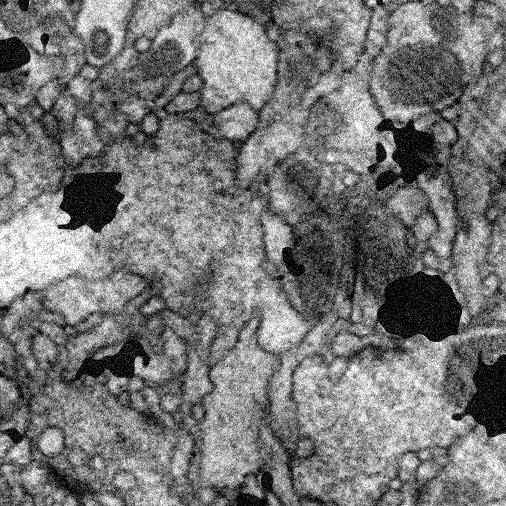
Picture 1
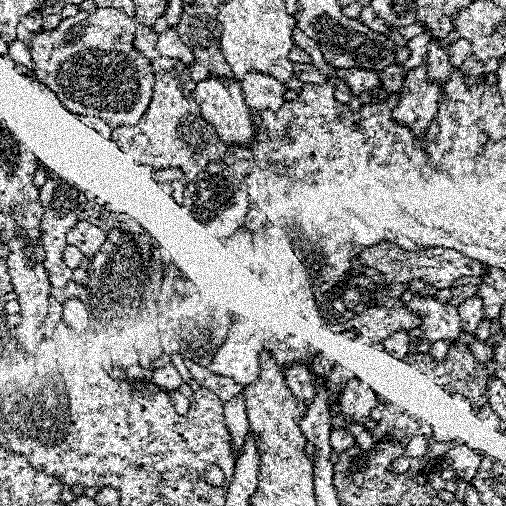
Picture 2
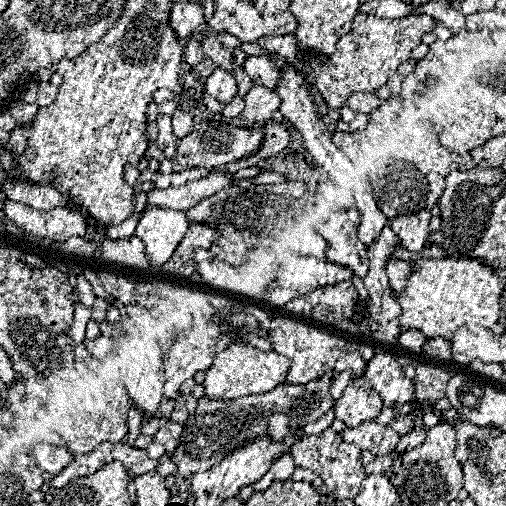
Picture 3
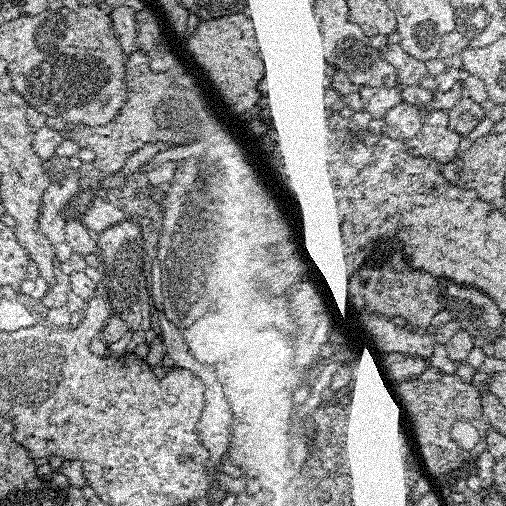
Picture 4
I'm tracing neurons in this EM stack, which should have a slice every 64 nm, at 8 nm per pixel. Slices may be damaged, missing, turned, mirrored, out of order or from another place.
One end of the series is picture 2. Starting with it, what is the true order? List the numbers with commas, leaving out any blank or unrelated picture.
2, 1, 4, 3

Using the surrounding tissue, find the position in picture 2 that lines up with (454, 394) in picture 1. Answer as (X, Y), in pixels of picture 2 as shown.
(58, 431)

